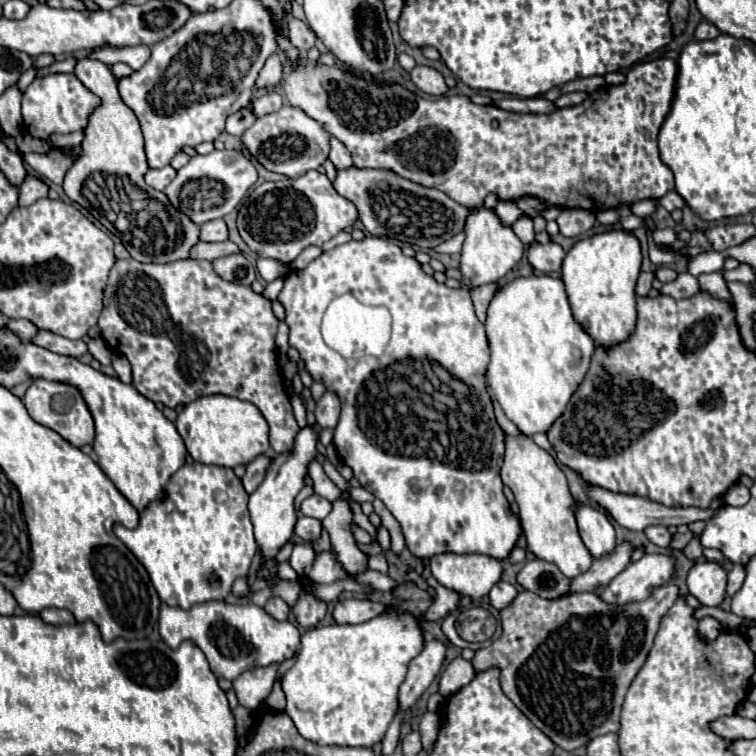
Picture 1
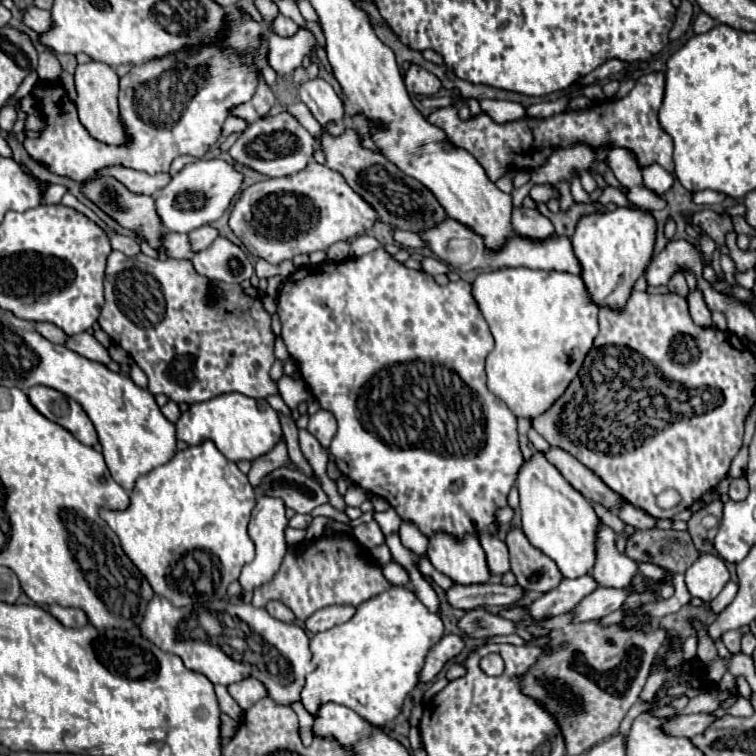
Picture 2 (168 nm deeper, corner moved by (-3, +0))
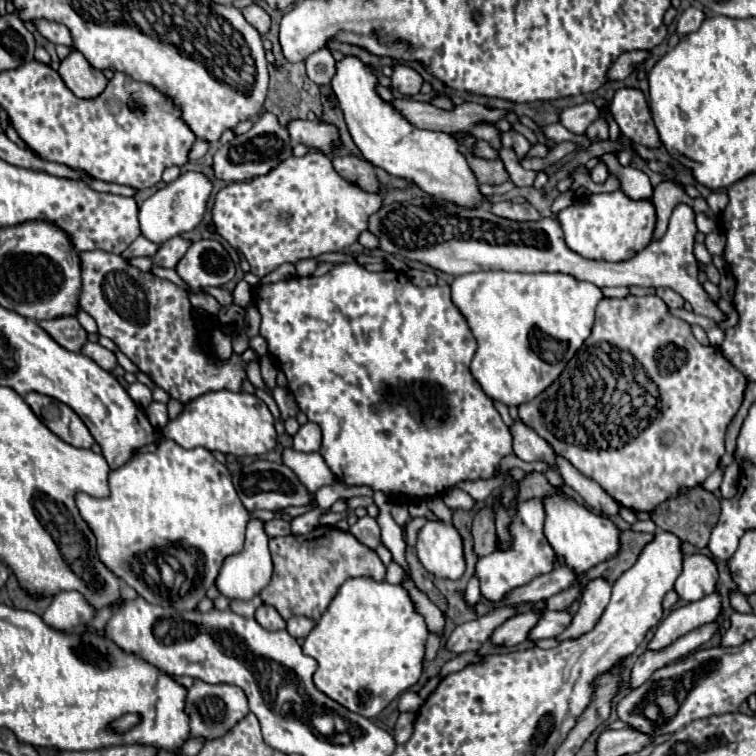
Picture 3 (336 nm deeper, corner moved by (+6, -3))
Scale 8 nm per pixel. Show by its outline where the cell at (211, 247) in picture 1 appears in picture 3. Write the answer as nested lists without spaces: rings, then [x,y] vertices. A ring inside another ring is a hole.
[[[143,234],[121,254],[123,258],[133,258],[133,256],[155,256],[159,250],[159,244],[149,242]]]

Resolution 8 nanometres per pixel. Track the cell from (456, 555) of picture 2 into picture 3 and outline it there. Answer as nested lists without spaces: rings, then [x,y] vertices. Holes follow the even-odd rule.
[[[427,522],[417,536],[417,558],[437,578],[459,580],[465,574],[463,540],[453,524]]]

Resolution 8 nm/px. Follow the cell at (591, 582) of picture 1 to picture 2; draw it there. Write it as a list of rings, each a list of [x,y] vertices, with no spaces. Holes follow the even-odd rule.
[[[584,575],[578,579],[564,579],[556,589],[538,597],[530,605],[528,615],[532,617],[532,621],[546,621],[556,615],[568,613],[578,605],[578,601],[582,601],[596,587],[598,585],[594,583],[592,575]]]

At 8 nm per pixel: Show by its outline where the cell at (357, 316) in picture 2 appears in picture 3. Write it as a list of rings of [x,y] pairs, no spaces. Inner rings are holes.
[[[351,262],[339,264],[331,272],[323,276],[307,276],[307,278],[289,278],[275,284],[263,284],[257,288],[255,300],[261,312],[261,336],[269,344],[269,354],[275,358],[289,380],[289,390],[293,392],[299,408],[307,414],[309,422],[317,422],[323,430],[321,456],[327,466],[333,470],[335,478],[347,486],[369,486],[373,492],[383,492],[389,500],[395,502],[413,502],[423,498],[437,498],[445,488],[453,488],[463,480],[491,480],[499,474],[501,460],[513,454],[513,436],[509,428],[503,424],[499,412],[493,406],[493,400],[483,392],[479,382],[471,376],[469,364],[477,350],[477,340],[473,338],[465,316],[451,300],[449,286],[427,286],[419,288],[411,284],[403,272],[385,270],[385,272],[369,272],[365,266]]]

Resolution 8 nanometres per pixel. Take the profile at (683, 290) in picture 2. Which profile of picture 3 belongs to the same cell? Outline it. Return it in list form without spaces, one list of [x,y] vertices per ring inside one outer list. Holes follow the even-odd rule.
[[[657,288],[657,296],[669,306],[669,308],[683,308],[683,298],[677,294],[677,292],[673,292],[673,290],[669,290],[669,288]]]

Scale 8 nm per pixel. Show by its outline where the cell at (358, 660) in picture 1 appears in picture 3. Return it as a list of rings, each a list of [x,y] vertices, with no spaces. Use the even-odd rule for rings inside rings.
[[[349,578],[321,616],[317,626],[303,642],[303,652],[317,660],[319,668],[313,674],[317,690],[333,698],[351,712],[359,712],[365,718],[375,718],[391,700],[401,696],[413,684],[417,684],[425,658],[425,642],[429,630],[423,616],[413,608],[409,594],[397,584],[375,582],[371,578]]]

